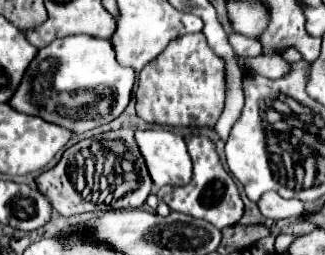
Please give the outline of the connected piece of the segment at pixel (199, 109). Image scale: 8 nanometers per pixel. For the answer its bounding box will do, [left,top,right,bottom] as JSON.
[135,35,225,127]

